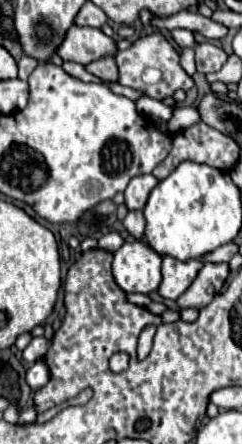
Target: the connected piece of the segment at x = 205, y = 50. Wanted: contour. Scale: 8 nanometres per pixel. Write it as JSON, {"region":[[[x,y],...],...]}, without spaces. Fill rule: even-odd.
{"region":[[[210,42],[198,44],[196,48],[196,68],[200,74],[210,74],[210,72],[218,72],[224,62],[226,62],[226,52]]]}

